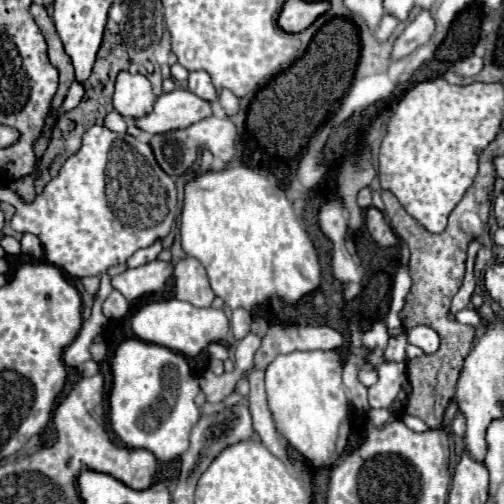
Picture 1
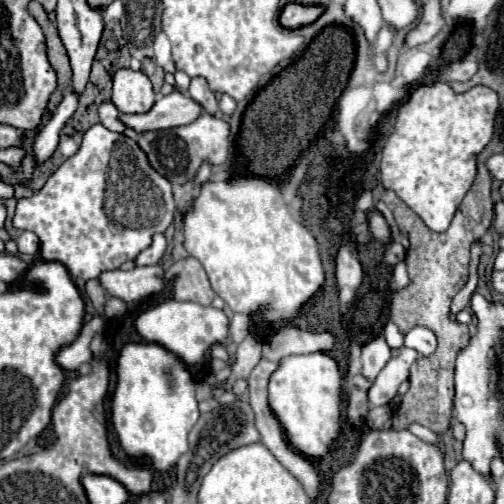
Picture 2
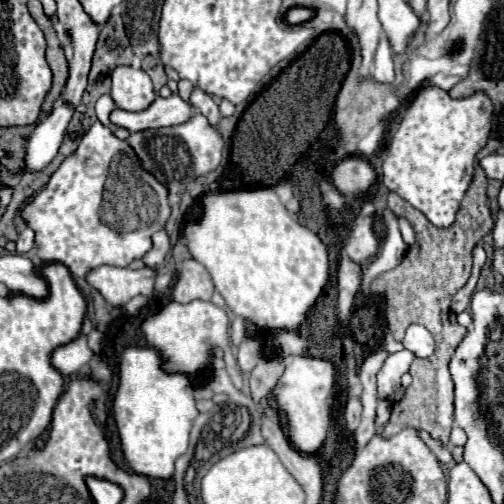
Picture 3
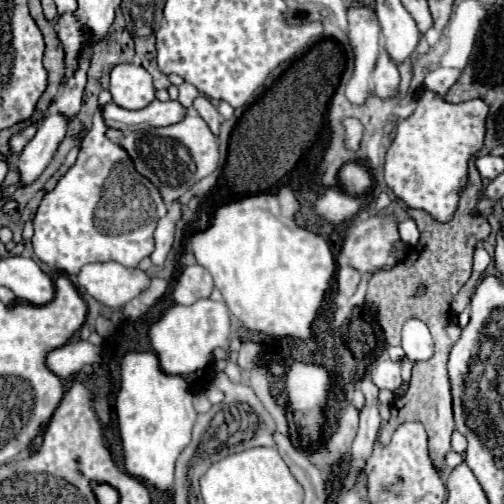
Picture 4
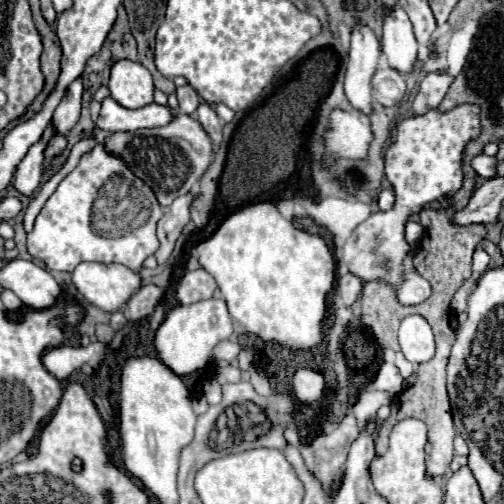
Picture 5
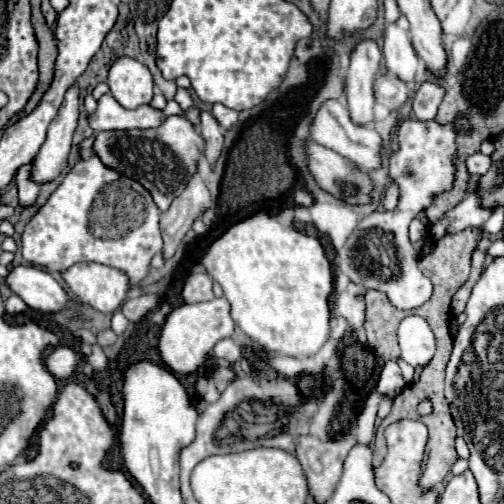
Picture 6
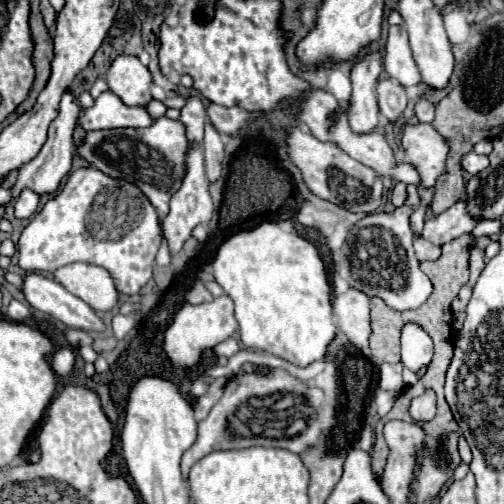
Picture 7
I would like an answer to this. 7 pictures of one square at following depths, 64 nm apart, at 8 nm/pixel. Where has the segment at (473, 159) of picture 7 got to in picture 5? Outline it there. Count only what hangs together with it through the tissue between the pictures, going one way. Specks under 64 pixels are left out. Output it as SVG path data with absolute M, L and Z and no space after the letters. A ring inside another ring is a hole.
M480 154L480 156L476 156L472 160L472 168L482 178L494 178L496 176L496 158L486 156L486 154Z

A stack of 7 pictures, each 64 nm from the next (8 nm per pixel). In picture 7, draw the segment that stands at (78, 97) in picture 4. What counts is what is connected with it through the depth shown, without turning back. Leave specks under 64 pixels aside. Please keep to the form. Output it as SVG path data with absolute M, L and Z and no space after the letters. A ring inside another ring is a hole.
M68 90L62 100L60 100L60 110L58 110L58 118L50 124L48 128L48 140L44 144L44 148L38 152L38 156L34 160L30 160L26 166L20 168L20 174L18 174L18 182L14 186L14 190L18 192L20 188L30 188L38 194L54 194L62 182L62 178L70 172L72 168L72 132L76 128L76 120L78 120L78 114L80 114L80 106L76 102L76 96L72 90Z

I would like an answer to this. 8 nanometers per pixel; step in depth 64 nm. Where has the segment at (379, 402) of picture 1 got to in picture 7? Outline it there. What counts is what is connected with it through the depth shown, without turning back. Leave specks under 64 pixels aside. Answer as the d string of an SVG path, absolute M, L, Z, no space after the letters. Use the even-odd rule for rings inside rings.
M382 364L380 366L380 388L402 392L404 380L402 380L402 364Z

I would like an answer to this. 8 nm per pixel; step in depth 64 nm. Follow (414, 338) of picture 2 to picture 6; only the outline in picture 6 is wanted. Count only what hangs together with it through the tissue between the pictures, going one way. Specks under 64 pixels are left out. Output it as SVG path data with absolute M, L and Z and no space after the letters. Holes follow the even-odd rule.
M408 316L400 322L398 342L402 358L414 368L426 366L434 356L432 330L428 328L428 322L420 316Z

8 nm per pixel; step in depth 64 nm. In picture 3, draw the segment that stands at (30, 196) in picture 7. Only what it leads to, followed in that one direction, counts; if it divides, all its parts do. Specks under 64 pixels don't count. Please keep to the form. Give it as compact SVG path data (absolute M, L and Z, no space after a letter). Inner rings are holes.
M56 102L52 114L36 126L32 136L26 144L26 164L28 170L42 170L52 162L52 158L58 154L62 136L66 132L66 126L74 114L74 108L68 108L68 104Z

